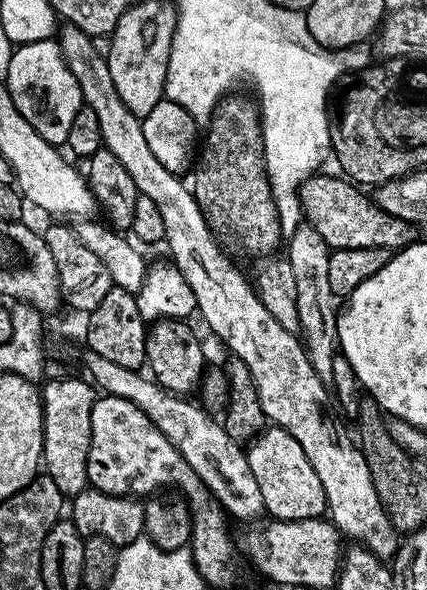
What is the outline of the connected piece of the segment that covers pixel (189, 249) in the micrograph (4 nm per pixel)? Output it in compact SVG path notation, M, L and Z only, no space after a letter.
M66 23L61 26L56 40L62 48L68 71L72 71L80 87L84 104L96 111L104 148L124 163L124 171L132 175L132 183L136 183L139 194L156 203L156 211L160 211L160 219L164 219L165 248L170 248L173 265L184 275L188 287L192 287L192 295L196 295L197 316L202 316L207 327L234 352L231 354L248 367L267 422L288 431L288 435L304 447L304 455L308 455L308 463L312 463L312 471L316 471L324 487L329 520L334 522L343 538L350 540L351 537L351 542L361 543L378 558L393 558L398 552L400 534L388 519L380 495L376 495L372 471L368 471L361 448L353 440L350 442L326 414L328 385L316 375L305 344L291 330L280 327L280 323L272 319L247 274L245 277L222 254L219 238L206 224L206 217L187 182L185 185L181 176L170 174L153 155L144 137L141 120L127 107L124 99L120 99L120 91L116 91L116 83L112 83L112 71L105 56L96 51L94 38L80 31L80 27Z

